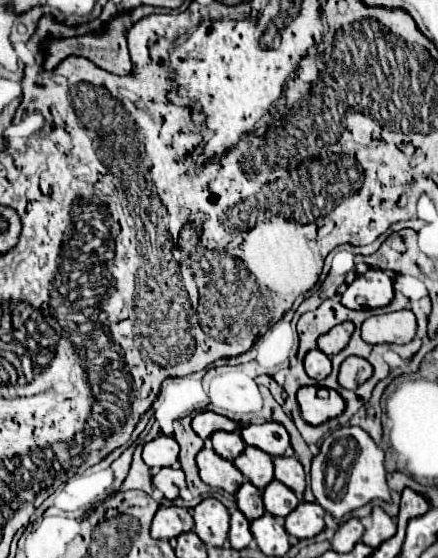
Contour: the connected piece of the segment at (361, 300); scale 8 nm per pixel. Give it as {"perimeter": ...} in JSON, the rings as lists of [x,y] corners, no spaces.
{"perimeter":[[[368,269],[342,293],[342,305],[348,309],[386,307],[394,299],[392,277],[382,269]]]}

